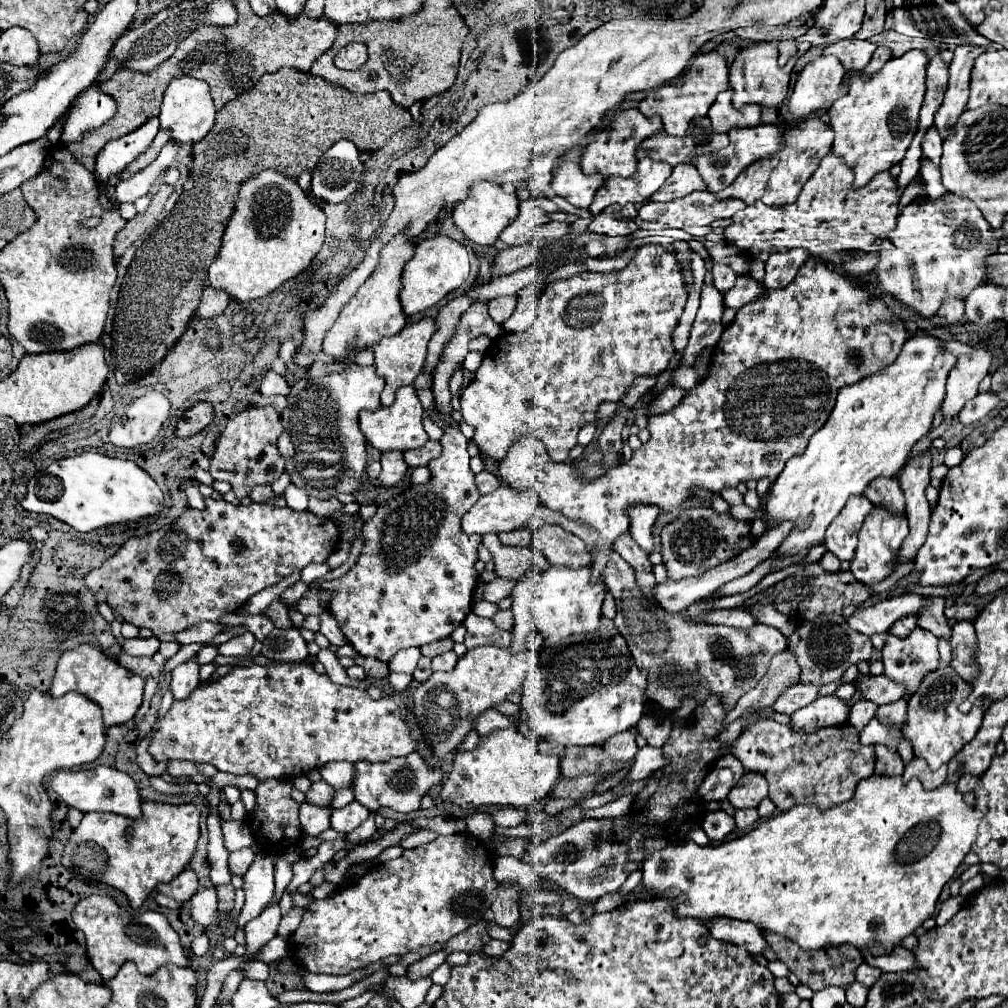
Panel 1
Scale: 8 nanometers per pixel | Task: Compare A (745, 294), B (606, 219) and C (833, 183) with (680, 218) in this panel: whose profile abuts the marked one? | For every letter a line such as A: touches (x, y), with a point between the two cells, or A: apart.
A: apart
B: touches (635, 220)
C: touches (738, 210)

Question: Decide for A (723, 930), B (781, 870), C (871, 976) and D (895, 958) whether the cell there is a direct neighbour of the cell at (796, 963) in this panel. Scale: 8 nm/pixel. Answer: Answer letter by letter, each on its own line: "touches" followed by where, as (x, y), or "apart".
A: touches (765, 937)
B: touches (795, 941)
C: touches (856, 970)
D: touches (861, 954)

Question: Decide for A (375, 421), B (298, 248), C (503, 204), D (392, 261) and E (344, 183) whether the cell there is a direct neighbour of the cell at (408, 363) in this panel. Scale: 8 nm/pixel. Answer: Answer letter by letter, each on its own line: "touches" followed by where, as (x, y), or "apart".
A: touches (394, 395)
B: apart
C: apart
D: touches (388, 336)
E: apart

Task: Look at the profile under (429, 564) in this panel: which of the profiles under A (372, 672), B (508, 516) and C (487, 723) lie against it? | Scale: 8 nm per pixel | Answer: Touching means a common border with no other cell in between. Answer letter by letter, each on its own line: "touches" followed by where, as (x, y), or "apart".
A: touches (374, 657)
B: touches (464, 514)
C: apart

